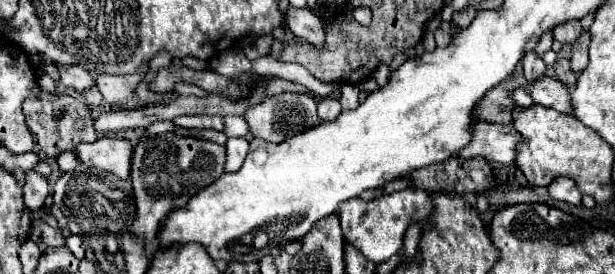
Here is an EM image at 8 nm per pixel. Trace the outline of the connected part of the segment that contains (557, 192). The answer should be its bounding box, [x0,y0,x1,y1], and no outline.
[549,176,581,206]

